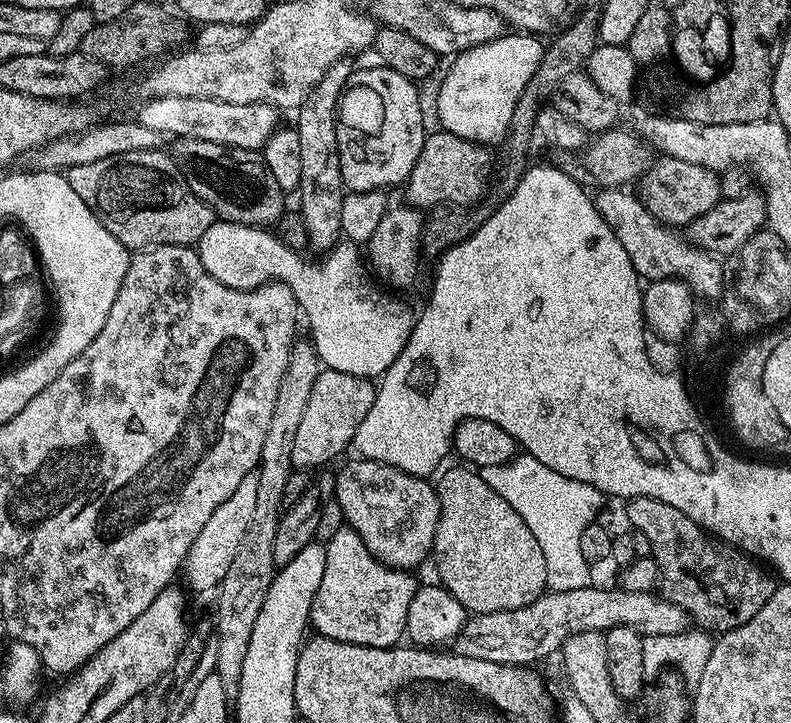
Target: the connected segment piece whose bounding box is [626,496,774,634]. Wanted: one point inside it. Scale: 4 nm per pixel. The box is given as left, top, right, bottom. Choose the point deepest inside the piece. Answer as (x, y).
(736, 588)

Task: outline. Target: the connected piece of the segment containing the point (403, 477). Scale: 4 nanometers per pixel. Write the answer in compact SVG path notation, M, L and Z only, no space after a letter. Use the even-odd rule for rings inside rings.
M355 459L336 476L334 499L336 505L344 511L347 527L359 534L366 550L377 563L395 570L413 570L412 568L418 567L424 559L429 559L432 550L436 522L440 517L435 487L427 479L411 476L394 466L379 464L377 460Z

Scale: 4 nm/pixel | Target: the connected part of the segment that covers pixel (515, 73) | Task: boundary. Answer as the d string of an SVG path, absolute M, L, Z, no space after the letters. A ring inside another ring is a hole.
M502 34L493 40L483 40L480 44L466 48L462 52L455 53L452 65L440 84L440 124L443 131L450 134L458 134L458 138L466 138L473 142L488 140L492 135L503 137L506 126L511 122L515 107L518 106L519 96L523 88L530 82L531 76L538 70L542 62L545 45L539 44L537 37L532 34Z

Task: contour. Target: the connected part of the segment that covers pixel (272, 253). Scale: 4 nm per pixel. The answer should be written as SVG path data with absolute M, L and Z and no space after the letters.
M217 219L198 242L200 260L218 282L231 288L254 288L260 283L280 279L290 287L298 286L298 270L304 269L299 251L287 248L271 231L254 224L235 224Z

